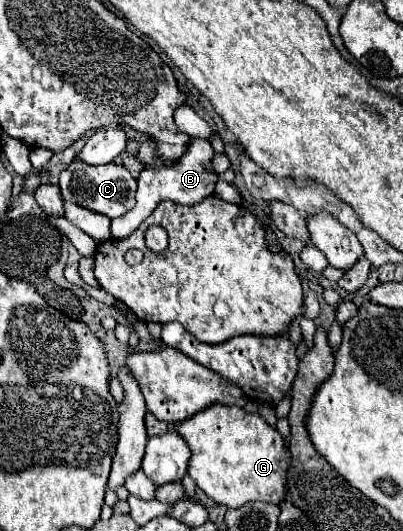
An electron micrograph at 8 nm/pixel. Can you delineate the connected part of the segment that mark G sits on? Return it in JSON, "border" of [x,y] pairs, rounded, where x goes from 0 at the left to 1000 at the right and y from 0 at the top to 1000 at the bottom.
{"border":[[[524,761],[509,772],[474,783],[469,791],[434,798],[434,814],[469,836],[474,847],[474,874],[464,881],[464,893],[538,949],[553,949],[563,957],[598,957],[603,949],[633,942],[672,945],[672,949],[692,949],[702,942],[712,881],[717,881],[717,851],[692,814],[672,806],[648,783],[618,780],[593,765]]]}

